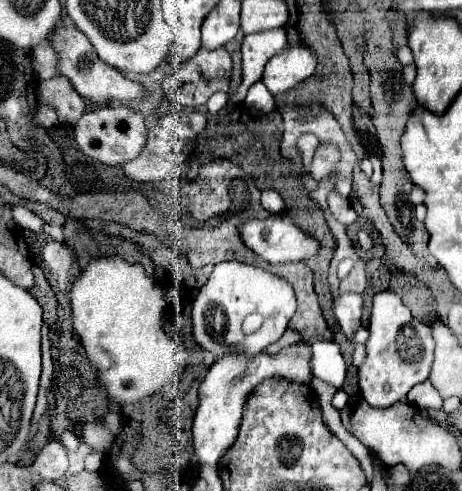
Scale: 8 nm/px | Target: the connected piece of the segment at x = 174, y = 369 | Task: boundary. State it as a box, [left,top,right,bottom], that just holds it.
[72,256,188,404]

